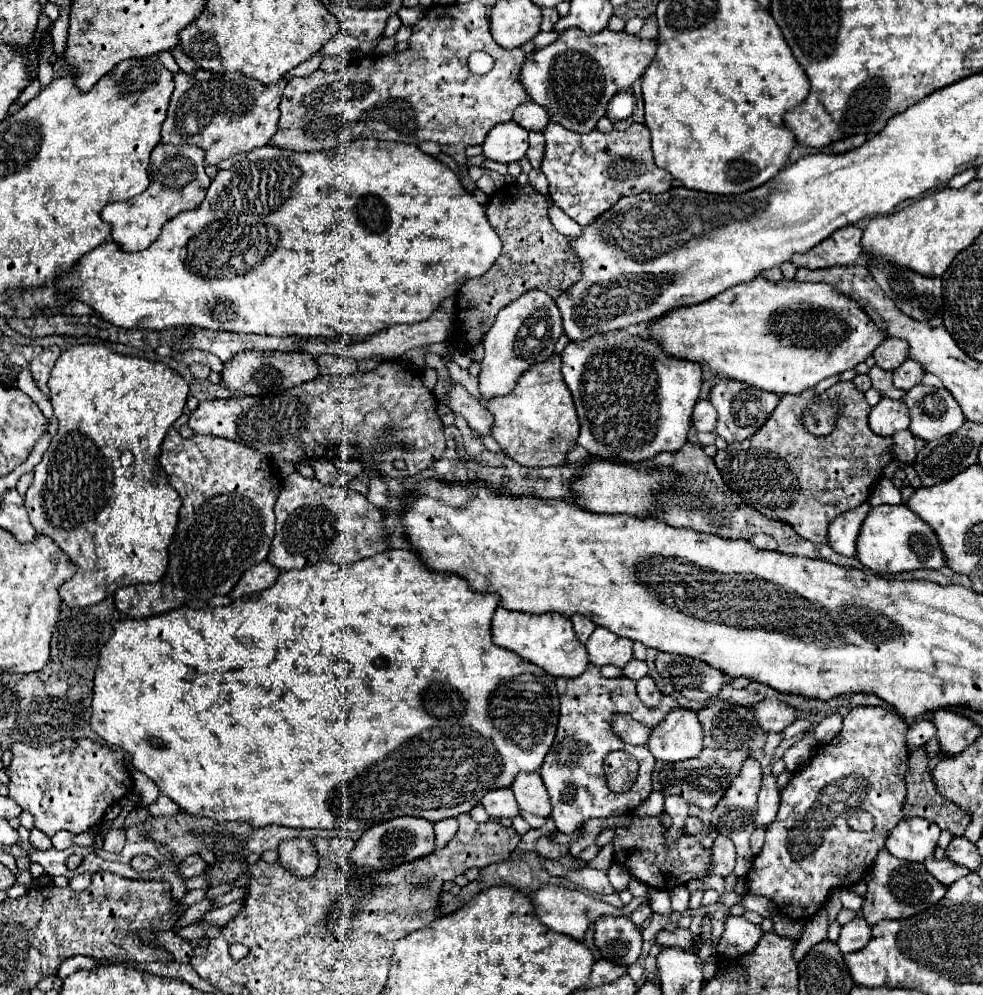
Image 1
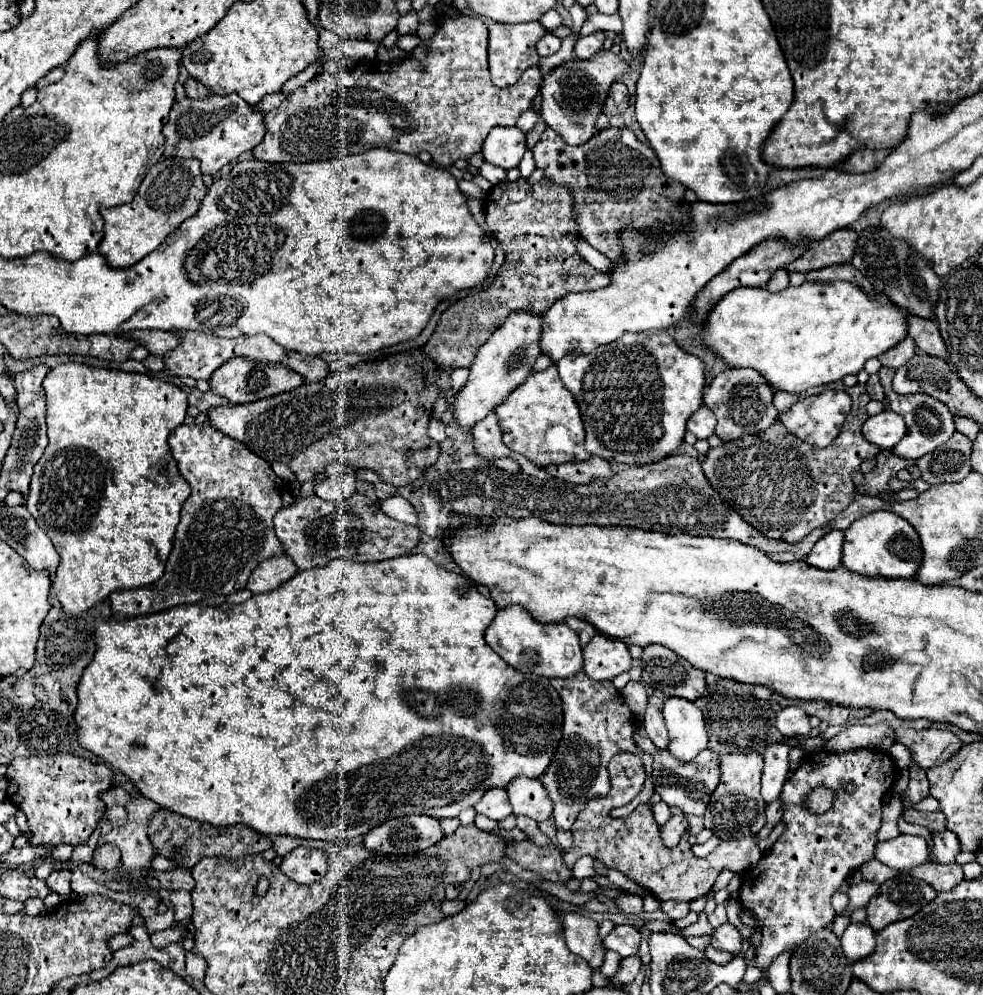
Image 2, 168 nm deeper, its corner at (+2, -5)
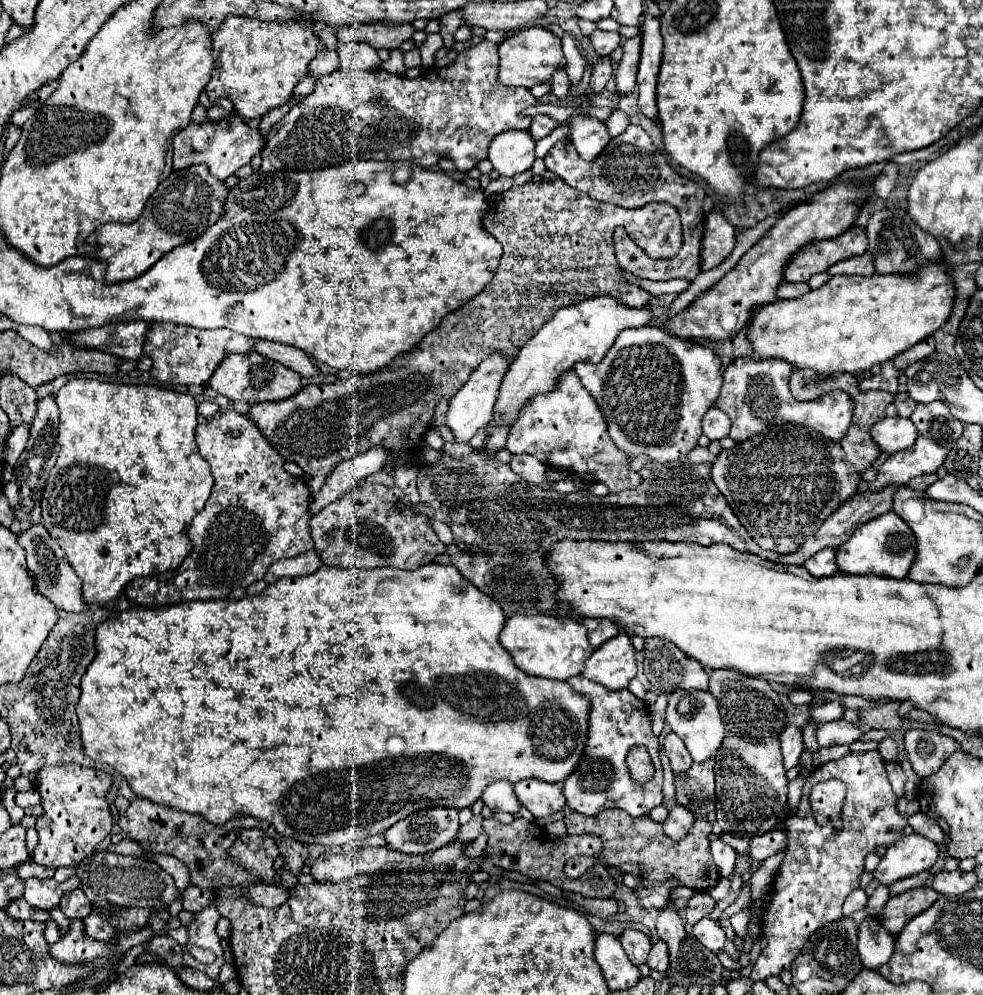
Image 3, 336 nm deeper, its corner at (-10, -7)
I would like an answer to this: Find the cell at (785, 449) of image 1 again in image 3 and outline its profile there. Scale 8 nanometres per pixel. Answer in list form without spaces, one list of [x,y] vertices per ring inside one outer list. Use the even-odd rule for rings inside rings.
[[[793,367],[789,387],[791,387],[793,397],[799,401],[819,399],[821,395],[835,391],[835,389],[847,391],[847,395],[855,403],[853,421],[851,421],[851,427],[847,429],[847,437],[843,437],[839,441],[831,441],[831,439],[825,439],[823,435],[819,435],[817,431],[809,431],[803,427],[793,427],[793,431],[775,431],[775,433],[767,433],[767,435],[753,435],[751,439],[737,443],[729,451],[723,449],[717,455],[717,459],[713,463],[713,471],[711,471],[713,483],[725,495],[727,503],[731,505],[731,509],[737,515],[737,519],[741,521],[741,525],[749,531],[751,539],[761,549],[775,551],[775,553],[797,551],[797,547],[809,535],[813,535],[821,527],[821,523],[841,503],[845,503],[847,499],[851,499],[857,493],[861,475],[871,467],[871,463],[881,453],[879,447],[873,443],[869,429],[885,417],[885,407],[893,401],[893,395],[889,395],[887,391],[859,393],[857,381],[853,375],[833,375],[833,379],[817,379],[817,375],[813,375],[813,371],[797,371],[797,367]]]

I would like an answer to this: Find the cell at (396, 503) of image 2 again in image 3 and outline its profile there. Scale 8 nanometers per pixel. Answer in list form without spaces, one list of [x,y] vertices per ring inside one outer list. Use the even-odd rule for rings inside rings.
[[[429,519],[431,521],[431,525],[433,525],[433,529],[435,529],[435,533],[437,533],[437,537],[449,547],[449,545],[453,545],[453,533],[451,533],[451,529],[445,525],[445,523],[441,523],[441,521],[437,521],[437,519]]]

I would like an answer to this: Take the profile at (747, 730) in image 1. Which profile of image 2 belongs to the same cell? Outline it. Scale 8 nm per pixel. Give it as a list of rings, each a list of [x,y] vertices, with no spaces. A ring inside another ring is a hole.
[[[709,675],[707,693],[695,703],[705,713],[705,727],[709,733],[709,749],[715,753],[765,753],[765,749],[771,743],[787,741],[789,745],[801,743],[807,751],[813,751],[817,747],[825,745],[825,739],[821,737],[809,737],[809,739],[785,739],[777,727],[775,727],[775,711],[767,701],[755,699],[751,691],[745,691],[741,683],[735,683],[731,679],[717,679]]]

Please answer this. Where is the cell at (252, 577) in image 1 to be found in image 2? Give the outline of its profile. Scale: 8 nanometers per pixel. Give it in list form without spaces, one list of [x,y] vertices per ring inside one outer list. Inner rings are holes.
[[[285,555],[273,557],[269,561],[263,561],[249,577],[247,581],[247,589],[257,595],[257,593],[265,593],[271,591],[273,587],[279,587],[281,583],[285,583],[287,579],[291,579],[297,573],[297,567],[293,565],[293,561]]]

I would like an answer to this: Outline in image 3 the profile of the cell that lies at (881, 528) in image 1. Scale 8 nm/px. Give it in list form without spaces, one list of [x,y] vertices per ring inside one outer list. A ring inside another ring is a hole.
[[[889,511],[881,517],[867,521],[859,529],[855,529],[851,539],[837,549],[835,563],[841,573],[849,573],[849,575],[873,573],[879,577],[905,579],[909,573],[909,567],[913,563],[913,557],[915,557],[915,547],[917,547],[917,543],[915,543],[913,531],[907,527],[907,523],[901,517],[897,517],[893,511]]]

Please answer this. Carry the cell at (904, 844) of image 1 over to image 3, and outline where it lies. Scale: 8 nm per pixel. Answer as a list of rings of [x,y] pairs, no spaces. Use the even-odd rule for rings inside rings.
[[[905,835],[889,845],[885,857],[879,861],[873,877],[881,885],[893,885],[899,879],[929,871],[939,857],[939,847],[923,835]]]

